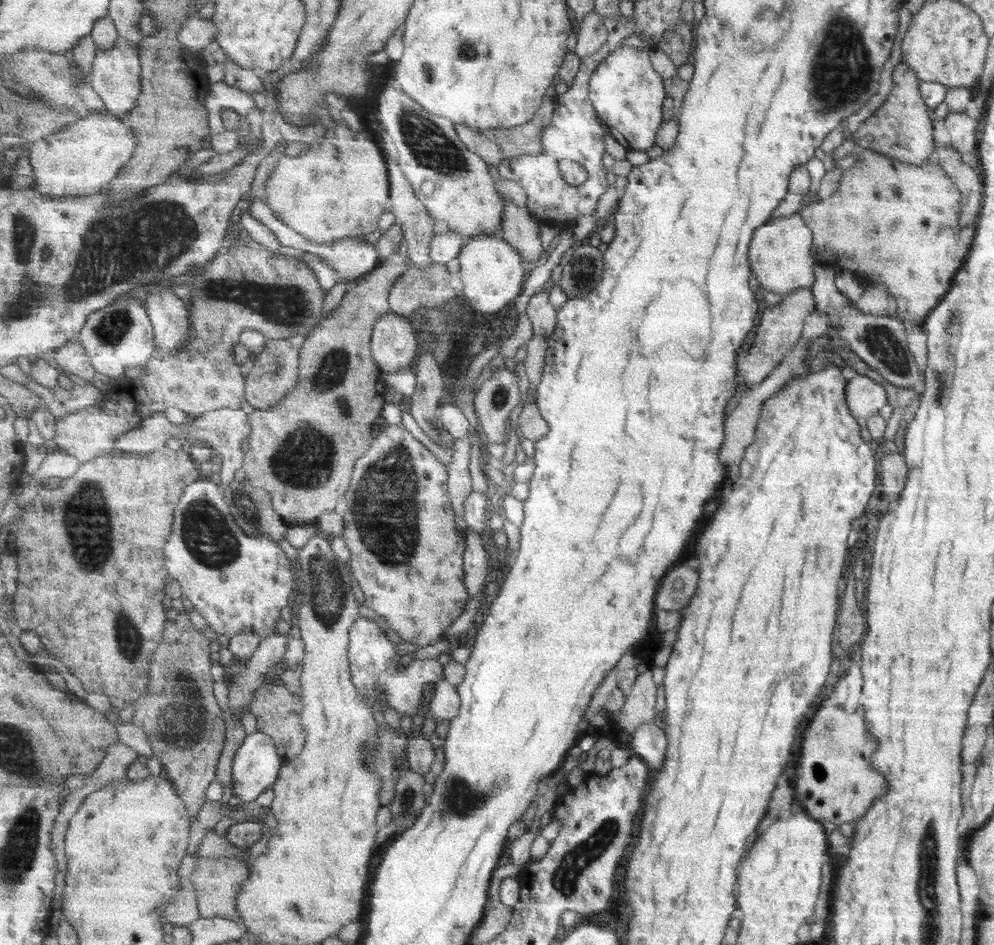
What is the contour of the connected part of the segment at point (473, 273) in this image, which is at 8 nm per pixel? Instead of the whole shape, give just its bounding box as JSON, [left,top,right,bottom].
[461,234,527,318]

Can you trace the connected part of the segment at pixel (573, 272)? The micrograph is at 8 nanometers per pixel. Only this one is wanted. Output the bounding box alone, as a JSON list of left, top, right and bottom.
[558,241,606,299]

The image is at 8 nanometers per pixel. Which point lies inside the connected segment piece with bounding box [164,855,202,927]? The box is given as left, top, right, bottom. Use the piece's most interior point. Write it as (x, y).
(183, 910)

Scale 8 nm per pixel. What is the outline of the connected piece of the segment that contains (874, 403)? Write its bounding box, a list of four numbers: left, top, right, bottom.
[845,373,887,419]

